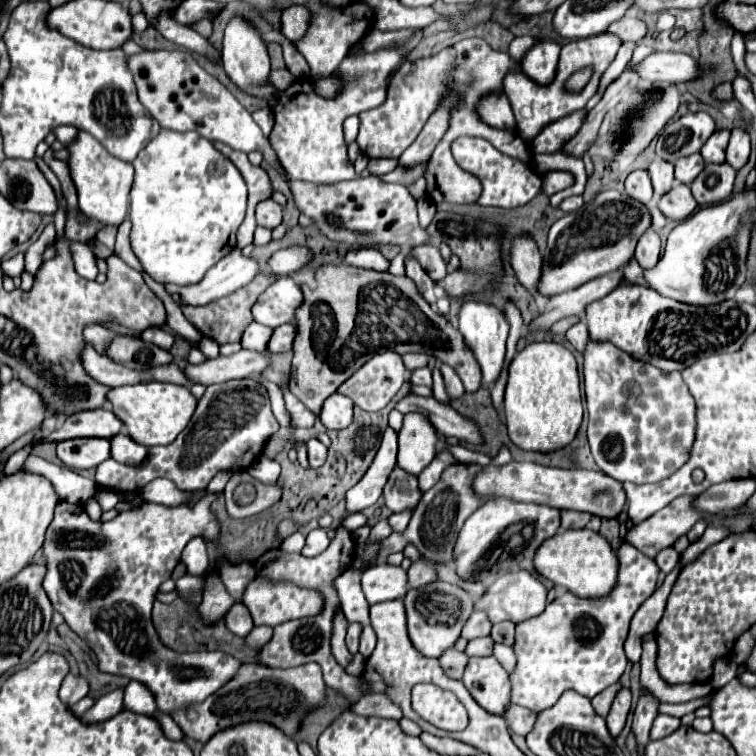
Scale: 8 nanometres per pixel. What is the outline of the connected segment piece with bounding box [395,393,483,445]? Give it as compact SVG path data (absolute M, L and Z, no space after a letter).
M407 393L403 399L395 403L395 409L401 413L409 413L409 411L425 413L433 423L433 427L445 437L457 437L459 441L473 443L473 445L483 443L481 429L473 419L461 415L449 403L437 401L435 397L419 397L415 393Z

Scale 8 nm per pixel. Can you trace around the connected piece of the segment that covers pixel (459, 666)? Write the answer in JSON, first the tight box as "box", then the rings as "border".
{"box":[437,647,467,679],"border":[[[451,647],[451,649],[443,651],[437,659],[439,659],[443,671],[447,673],[447,677],[451,677],[451,679],[461,679],[463,669],[465,669],[465,665],[467,665],[467,655],[465,655],[465,653],[459,653],[457,649]]]}

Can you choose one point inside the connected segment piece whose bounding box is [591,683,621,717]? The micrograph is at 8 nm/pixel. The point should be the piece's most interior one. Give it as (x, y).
(601, 701)

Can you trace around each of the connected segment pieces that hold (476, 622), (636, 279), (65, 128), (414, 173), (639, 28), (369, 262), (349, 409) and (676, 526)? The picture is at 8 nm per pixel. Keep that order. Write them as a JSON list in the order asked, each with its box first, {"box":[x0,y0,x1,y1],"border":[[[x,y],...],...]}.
[{"box":[461,613,491,639],"border":[[[473,613],[469,619],[467,619],[467,623],[465,623],[465,627],[463,627],[463,631],[461,631],[461,637],[463,639],[475,639],[475,637],[485,637],[485,635],[489,635],[489,631],[491,631],[491,623],[489,623],[489,619],[485,617],[485,613]]]},{"box":[621,259,647,285],"border":[[[631,259],[627,265],[623,265],[621,267],[621,271],[623,271],[623,275],[625,275],[625,279],[629,279],[631,283],[641,283],[641,285],[647,285],[645,281],[641,281],[641,267],[639,267],[639,263],[635,261],[635,259]]]},{"box":[55,125,79,145],"border":[[[61,125],[61,127],[55,129],[55,137],[57,137],[63,145],[71,145],[71,143],[77,139],[77,135],[79,135],[79,131],[73,129],[73,127],[69,127],[69,125]]]},{"box":[381,159,429,185],"border":[[[429,159],[423,161],[423,163],[417,163],[417,165],[413,165],[413,167],[401,167],[401,165],[399,165],[399,167],[395,167],[391,173],[383,175],[381,179],[383,179],[383,181],[397,181],[397,183],[401,183],[401,185],[411,185],[411,183],[415,183],[419,177],[425,175],[427,165],[429,165]]]},{"box":[609,17,645,41],"border":[[[621,17],[609,25],[609,33],[617,35],[621,41],[637,41],[645,35],[645,23],[637,17]]]},{"box":[345,249,389,271],"border":[[[357,249],[357,251],[349,251],[345,261],[353,267],[361,267],[361,269],[371,269],[371,271],[387,271],[389,269],[389,261],[377,251],[377,249]]]},{"box":[319,393,353,429],"border":[[[333,393],[325,399],[319,417],[327,429],[345,429],[353,421],[353,401],[341,393]]]},{"box":[625,495,703,559],"border":[[[689,495],[677,497],[665,509],[657,511],[637,525],[631,525],[625,533],[625,541],[653,559],[659,549],[669,547],[677,537],[687,535],[693,523],[703,517],[701,513],[691,509],[691,499],[693,497]]]}]

